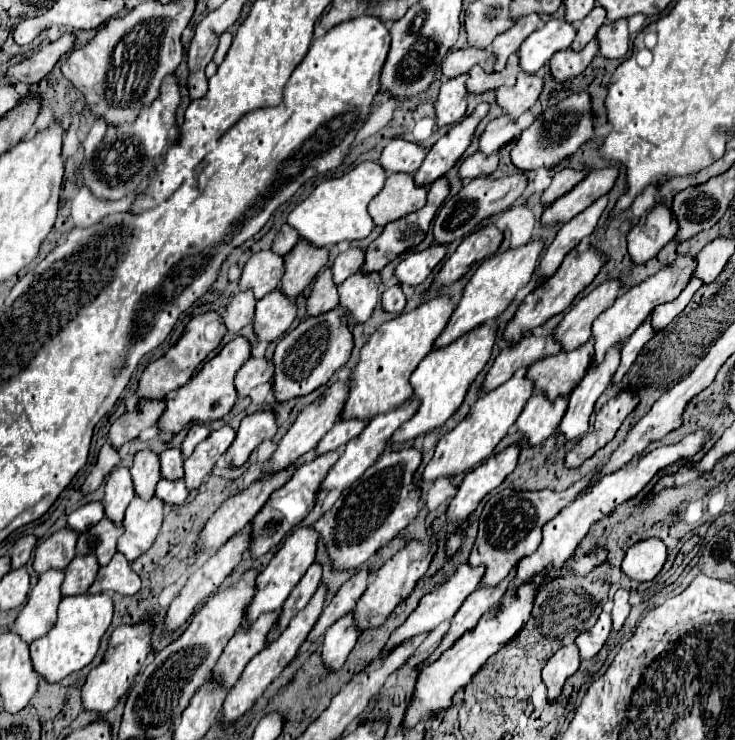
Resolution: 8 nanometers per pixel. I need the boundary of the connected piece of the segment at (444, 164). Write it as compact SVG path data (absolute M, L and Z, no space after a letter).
M478 104L476 112L468 118L464 118L458 126L454 126L446 136L442 136L426 154L422 166L414 172L414 182L418 186L428 186L432 182L436 182L438 178L442 178L464 154L464 150L468 148L476 126L480 124L480 120L486 116L488 112L488 104Z

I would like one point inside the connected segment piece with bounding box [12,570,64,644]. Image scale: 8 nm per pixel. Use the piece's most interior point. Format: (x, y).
(37, 617)

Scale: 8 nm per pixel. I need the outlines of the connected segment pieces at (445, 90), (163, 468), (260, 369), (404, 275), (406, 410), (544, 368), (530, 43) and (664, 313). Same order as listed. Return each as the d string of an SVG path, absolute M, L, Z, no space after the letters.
M466 74L462 78L452 78L440 86L440 94L434 102L436 126L450 126L466 116Z
M166 448L160 454L160 472L162 472L162 478L166 478L166 480L180 480L182 474L184 474L182 464L184 464L182 452L178 448Z
M250 358L238 370L238 374L234 378L238 396L248 396L248 392L254 386L260 386L260 384L272 380L272 372L274 372L274 366L272 366L272 362L266 362L266 358Z
M430 246L422 252L414 252L410 256L406 256L396 268L394 268L394 276L398 280L400 286L418 286L422 284L432 270L436 268L436 264L444 258L446 254L446 246Z
M410 398L406 404L402 404L402 406L394 408L394 410L390 410L390 412L386 412L386 414L374 416L374 418L370 420L370 424L366 426L366 430L362 430L362 434L360 434L358 438L352 438L352 440L342 448L340 460L330 468L326 480L322 482L322 490L348 488L352 482L356 482L356 478L360 478L360 476L366 472L366 468L370 468L370 466L380 458L380 454L388 448L390 438L392 438L392 434L398 430L398 426L402 426L402 422L410 420L410 418L416 414L418 406L420 406L418 398Z
M594 338L572 352L558 352L544 356L528 368L530 380L538 390L546 390L550 398L570 394L570 390L582 380L582 374L590 368L594 358Z
M550 18L522 42L518 50L520 70L526 74L536 74L544 64L550 62L554 52L566 50L572 40L574 26L562 18Z
M692 278L692 280L688 282L688 286L682 290L682 294L680 294L676 300L656 306L656 308L652 310L652 314L650 314L650 318L652 318L652 322L654 322L654 328L656 328L656 330L662 330L672 318L676 318L676 316L686 308L686 304L692 300L694 292L696 292L702 284L704 284L704 282L702 282L700 278Z

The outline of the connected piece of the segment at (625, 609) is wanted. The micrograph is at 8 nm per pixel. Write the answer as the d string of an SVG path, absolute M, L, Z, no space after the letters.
M618 590L614 596L614 608L612 608L612 620L614 620L614 630L620 630L624 620L630 614L630 604L628 604L628 590Z

